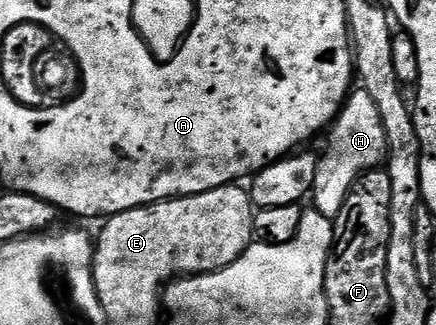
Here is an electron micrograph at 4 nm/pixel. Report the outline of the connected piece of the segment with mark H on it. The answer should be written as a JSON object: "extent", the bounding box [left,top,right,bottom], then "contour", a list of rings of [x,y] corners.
{"extent":[310,87,388,219],"contour":[[[356,87],[348,94],[340,114],[327,130],[328,146],[318,157],[318,175],[314,175],[314,187],[310,201],[322,215],[335,219],[342,211],[354,183],[363,173],[379,169],[387,162],[388,144],[382,127],[382,114],[374,104],[374,98]]]}

